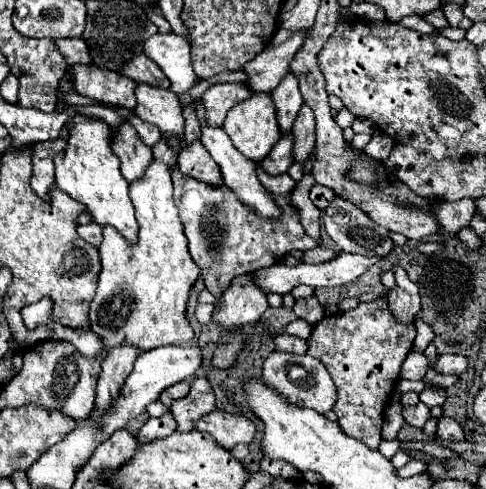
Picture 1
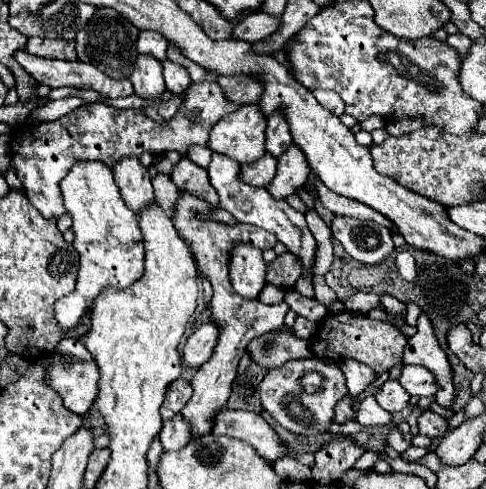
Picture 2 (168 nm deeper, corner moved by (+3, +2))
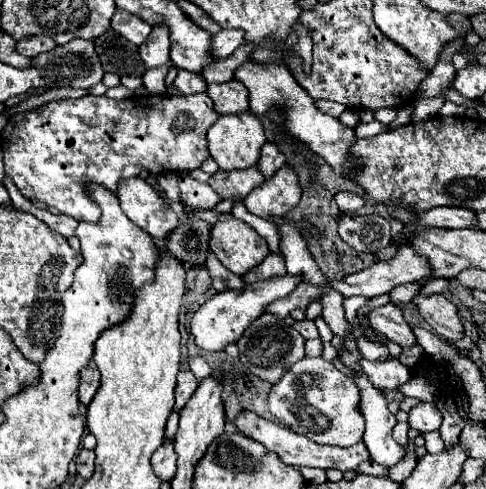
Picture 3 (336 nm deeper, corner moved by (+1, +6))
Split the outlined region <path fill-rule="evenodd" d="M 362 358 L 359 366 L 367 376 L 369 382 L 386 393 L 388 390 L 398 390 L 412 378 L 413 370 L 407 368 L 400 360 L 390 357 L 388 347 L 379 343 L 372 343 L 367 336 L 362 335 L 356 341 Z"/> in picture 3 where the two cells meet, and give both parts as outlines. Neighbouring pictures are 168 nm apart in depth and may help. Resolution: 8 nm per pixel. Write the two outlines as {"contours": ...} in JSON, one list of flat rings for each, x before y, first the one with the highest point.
{"contours":[[[362,335,358,341,356,341,360,355,365,360,384,361,390,357,388,347,380,345,379,343,372,343,368,340,367,336]],[[388,357,387,360,373,361,360,358,359,366,367,376,369,382,386,393,388,390,398,390,412,378,413,370,407,368,400,360]]]}

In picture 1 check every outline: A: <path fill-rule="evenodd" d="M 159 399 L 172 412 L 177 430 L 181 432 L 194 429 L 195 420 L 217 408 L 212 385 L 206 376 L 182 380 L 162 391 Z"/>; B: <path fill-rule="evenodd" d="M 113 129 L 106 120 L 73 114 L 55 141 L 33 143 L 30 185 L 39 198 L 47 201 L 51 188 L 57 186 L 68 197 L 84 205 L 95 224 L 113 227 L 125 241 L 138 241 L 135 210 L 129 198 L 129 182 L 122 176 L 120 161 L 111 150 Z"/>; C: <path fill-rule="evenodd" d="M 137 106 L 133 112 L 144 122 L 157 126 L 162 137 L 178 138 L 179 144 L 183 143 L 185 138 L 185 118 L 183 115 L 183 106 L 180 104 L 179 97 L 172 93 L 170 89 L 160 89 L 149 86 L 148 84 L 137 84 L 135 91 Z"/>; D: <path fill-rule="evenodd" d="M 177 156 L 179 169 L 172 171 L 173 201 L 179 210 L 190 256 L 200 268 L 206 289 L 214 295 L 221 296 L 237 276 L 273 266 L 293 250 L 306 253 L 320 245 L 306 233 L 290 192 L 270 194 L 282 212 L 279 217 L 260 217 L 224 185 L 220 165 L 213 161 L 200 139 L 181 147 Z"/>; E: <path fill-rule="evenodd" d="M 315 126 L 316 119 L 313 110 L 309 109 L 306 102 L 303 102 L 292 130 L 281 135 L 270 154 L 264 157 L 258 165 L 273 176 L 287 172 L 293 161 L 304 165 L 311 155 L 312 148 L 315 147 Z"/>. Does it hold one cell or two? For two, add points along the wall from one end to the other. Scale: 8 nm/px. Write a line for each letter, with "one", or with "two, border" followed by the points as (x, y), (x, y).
A: two, border (190, 380), (189, 392), (176, 399), (168, 408)
B: two, border (66, 126), (67, 138), (65, 146), (52, 161), (54, 166), (54, 183), (56, 185)
C: one
D: two, border (179, 169), (181, 172), (206, 181), (209, 184), (222, 183)
E: two, border (291, 131), (292, 146), (293, 160)

